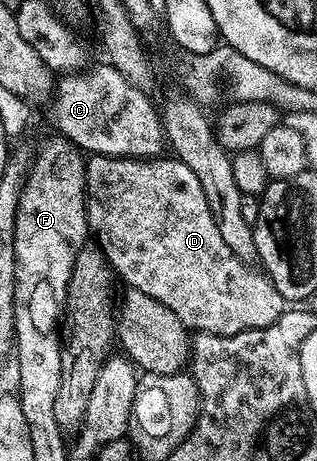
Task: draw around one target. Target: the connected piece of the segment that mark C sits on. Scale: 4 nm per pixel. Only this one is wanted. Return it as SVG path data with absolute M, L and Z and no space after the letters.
M110 65L93 67L84 73L64 74L58 80L57 92L53 97L55 127L59 130L56 132L67 142L75 144L80 152L91 155L113 155L142 161L151 161L162 156L163 147L165 151L165 136L160 108L151 104L151 99L142 91L142 86L126 79L117 68Z

